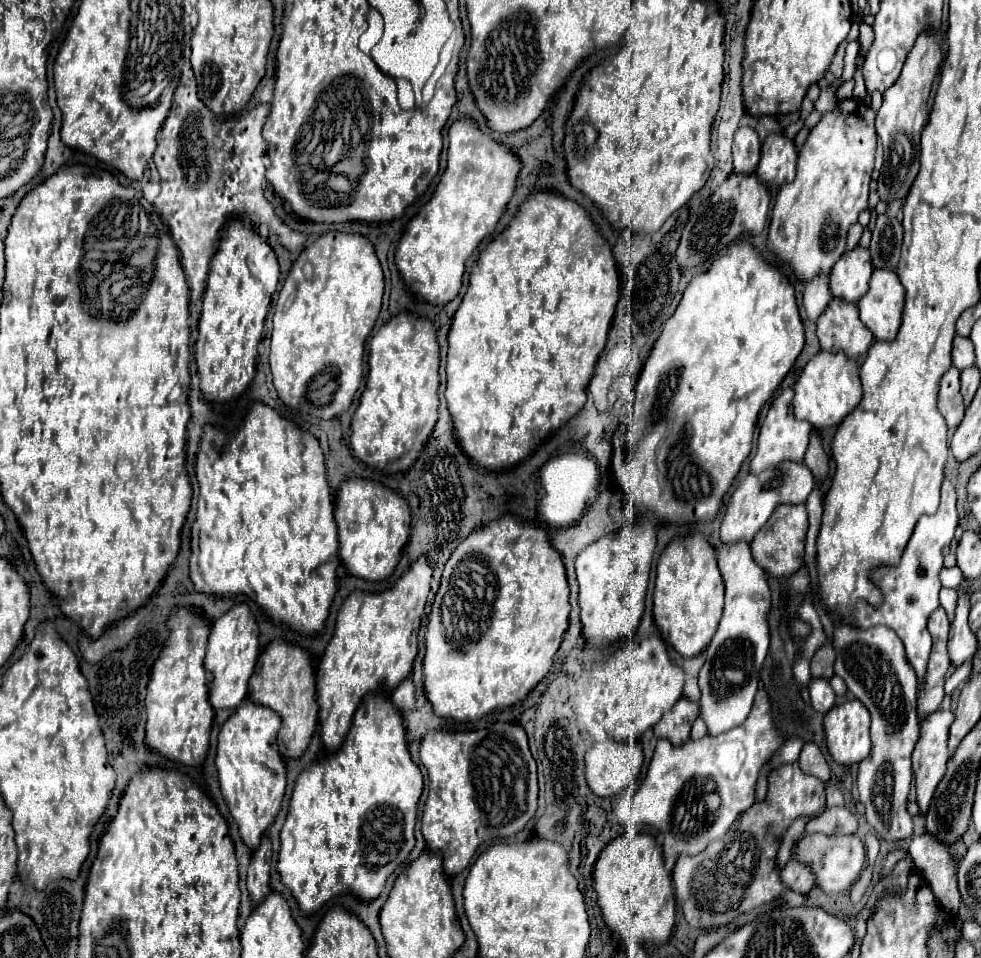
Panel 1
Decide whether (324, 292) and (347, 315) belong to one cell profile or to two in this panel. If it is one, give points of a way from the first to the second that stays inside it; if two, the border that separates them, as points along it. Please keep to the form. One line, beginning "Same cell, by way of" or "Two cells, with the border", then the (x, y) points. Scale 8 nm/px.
Same cell, by way of (339, 322), (347, 325)

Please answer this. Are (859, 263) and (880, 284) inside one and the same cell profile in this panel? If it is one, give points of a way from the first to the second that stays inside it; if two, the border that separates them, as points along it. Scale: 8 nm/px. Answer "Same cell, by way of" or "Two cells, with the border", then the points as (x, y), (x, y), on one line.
Two cells, with the border (857, 304), (861, 300), (861, 297), (863, 297), (863, 295), (865, 295), (865, 293), (868, 291), (869, 281), (874, 269)

